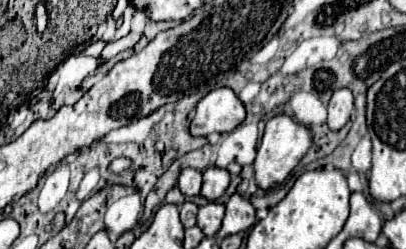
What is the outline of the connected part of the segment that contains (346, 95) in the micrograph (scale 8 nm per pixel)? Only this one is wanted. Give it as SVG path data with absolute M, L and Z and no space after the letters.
M341 88L337 92L333 92L331 102L329 102L329 128L331 130L341 130L347 120L351 118L353 112L353 94L349 88Z

